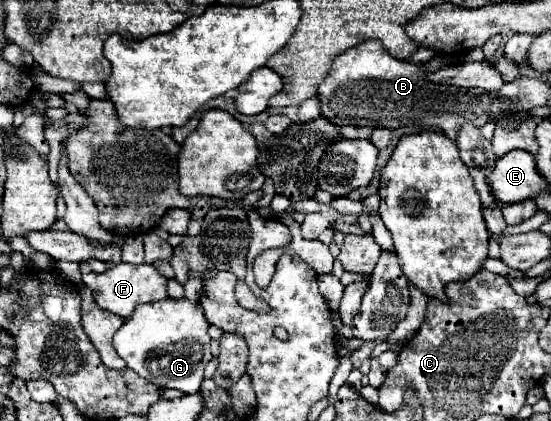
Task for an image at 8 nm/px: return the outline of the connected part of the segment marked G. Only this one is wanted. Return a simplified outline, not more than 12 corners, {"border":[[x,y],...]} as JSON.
{"border":[[198,303],[138,305],[112,345],[126,367],[192,395],[212,359]]}

